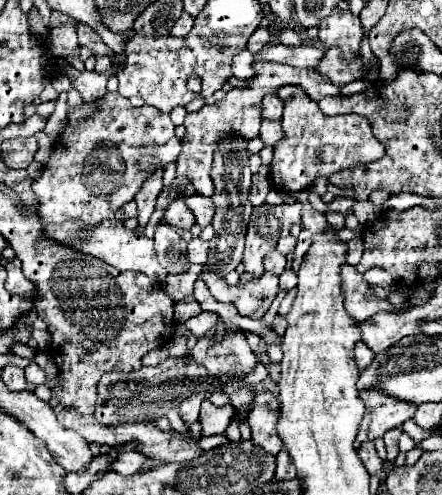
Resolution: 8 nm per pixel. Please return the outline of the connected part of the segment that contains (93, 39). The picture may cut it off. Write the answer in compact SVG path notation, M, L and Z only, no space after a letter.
M84 23L78 25L78 41L80 41L82 47L88 47L94 55L108 55L108 57L112 57L108 53L108 47L104 47L100 37L96 37L96 31L92 27L84 25Z

